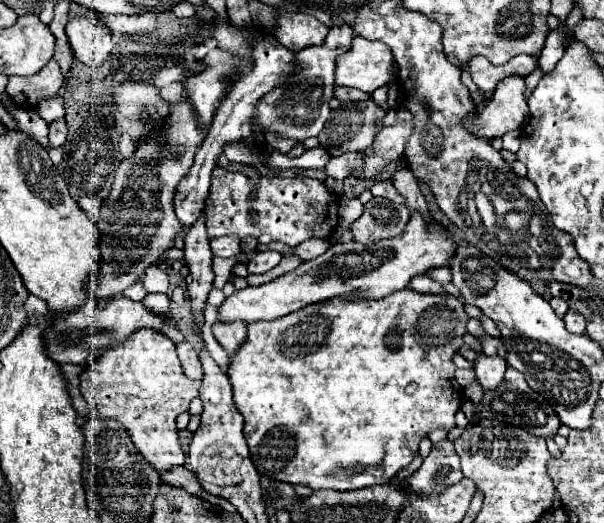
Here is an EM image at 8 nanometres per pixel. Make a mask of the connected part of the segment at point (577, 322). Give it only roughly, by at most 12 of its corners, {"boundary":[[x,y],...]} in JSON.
{"boundary":[[567,310],[565,328],[575,334],[585,334],[585,318]]}

